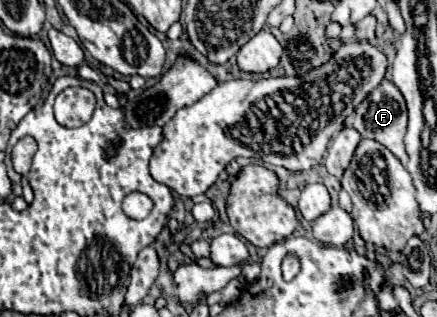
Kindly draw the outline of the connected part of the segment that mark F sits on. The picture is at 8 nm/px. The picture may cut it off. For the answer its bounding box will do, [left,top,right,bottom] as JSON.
[354,82,406,164]

